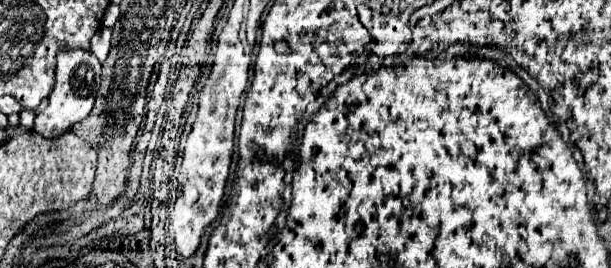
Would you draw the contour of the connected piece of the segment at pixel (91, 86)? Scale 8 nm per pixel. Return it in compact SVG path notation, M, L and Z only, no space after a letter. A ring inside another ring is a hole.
M73 49L73 51L61 51L57 55L57 67L55 67L55 87L49 95L49 105L45 111L41 111L35 117L33 131L47 139L57 139L61 133L69 131L75 123L83 121L95 103L95 95L99 89L99 75L101 75L101 63L91 51Z

